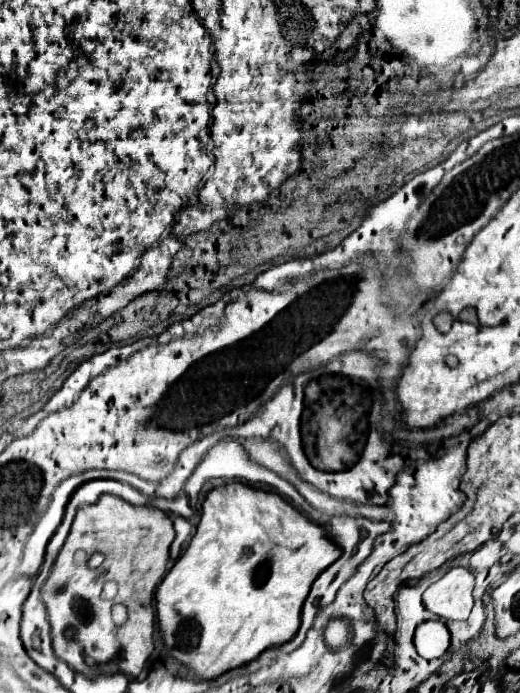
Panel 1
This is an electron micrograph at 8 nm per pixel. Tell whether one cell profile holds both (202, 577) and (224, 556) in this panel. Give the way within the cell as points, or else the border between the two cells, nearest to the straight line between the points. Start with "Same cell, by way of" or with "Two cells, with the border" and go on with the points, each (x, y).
Same cell, by way of (209, 562)

